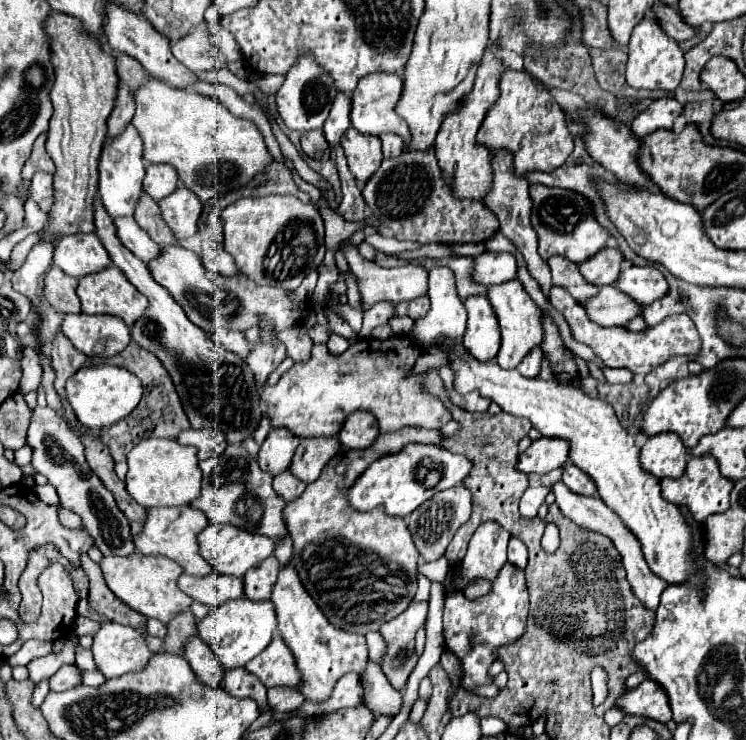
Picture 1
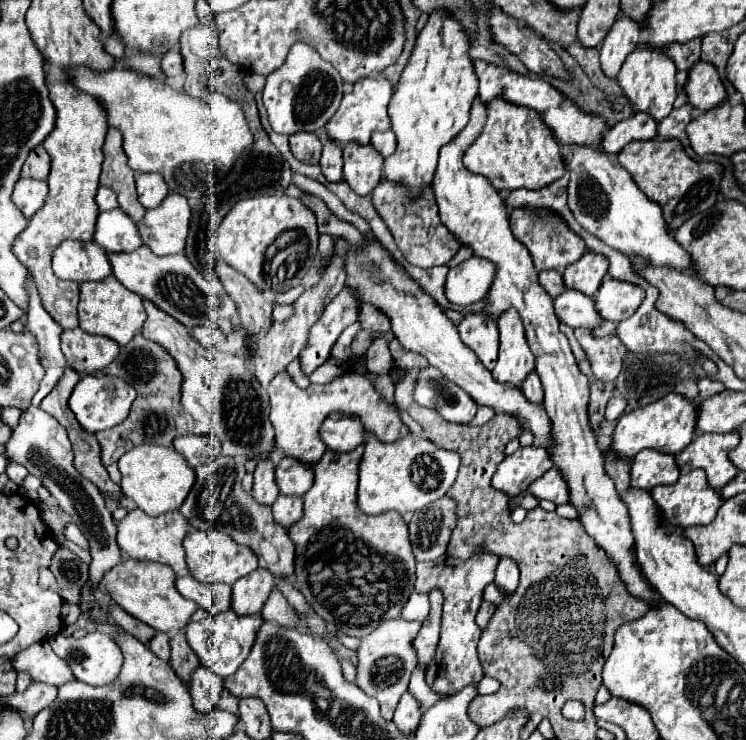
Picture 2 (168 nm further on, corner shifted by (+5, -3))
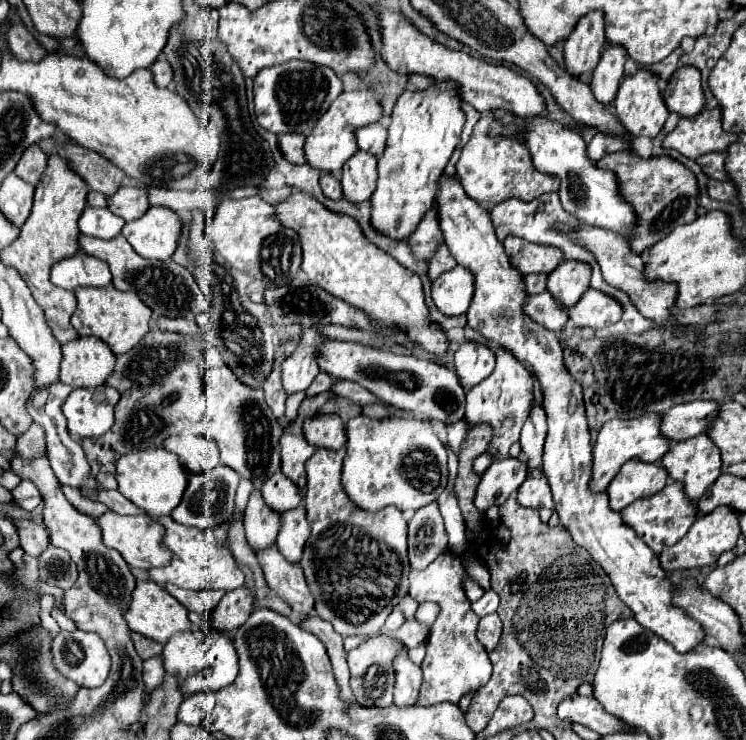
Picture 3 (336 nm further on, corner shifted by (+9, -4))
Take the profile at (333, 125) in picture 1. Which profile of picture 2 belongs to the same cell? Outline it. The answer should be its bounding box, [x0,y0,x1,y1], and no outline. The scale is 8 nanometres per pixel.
[321,141,343,183]

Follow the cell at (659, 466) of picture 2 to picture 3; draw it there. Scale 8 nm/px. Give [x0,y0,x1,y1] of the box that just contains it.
[609,458,667,510]

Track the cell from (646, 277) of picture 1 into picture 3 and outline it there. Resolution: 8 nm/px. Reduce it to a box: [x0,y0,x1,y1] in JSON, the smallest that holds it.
[569,288,623,330]

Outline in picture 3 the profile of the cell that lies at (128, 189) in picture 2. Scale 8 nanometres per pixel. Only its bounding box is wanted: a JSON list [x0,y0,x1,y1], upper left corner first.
[39,138,125,196]

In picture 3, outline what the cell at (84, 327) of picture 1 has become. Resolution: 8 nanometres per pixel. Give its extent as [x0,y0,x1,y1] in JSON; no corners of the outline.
[59,336,115,388]

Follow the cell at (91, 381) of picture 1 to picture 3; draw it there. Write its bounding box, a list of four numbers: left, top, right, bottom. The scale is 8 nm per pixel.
[63,384,121,438]

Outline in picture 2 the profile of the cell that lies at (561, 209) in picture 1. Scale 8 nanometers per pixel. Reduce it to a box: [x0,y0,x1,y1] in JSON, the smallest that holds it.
[509,209,585,271]

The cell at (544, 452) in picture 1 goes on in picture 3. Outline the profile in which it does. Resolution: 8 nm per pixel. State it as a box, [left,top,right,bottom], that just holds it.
[475,458,527,510]

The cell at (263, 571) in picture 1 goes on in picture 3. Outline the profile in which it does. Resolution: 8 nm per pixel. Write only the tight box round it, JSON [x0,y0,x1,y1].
[209,586,253,630]

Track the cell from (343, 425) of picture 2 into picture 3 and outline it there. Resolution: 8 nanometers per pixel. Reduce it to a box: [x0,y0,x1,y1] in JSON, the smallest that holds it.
[303,414,347,450]

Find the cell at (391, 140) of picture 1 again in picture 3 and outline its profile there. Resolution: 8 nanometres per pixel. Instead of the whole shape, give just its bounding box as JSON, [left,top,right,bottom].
[357,124,387,156]

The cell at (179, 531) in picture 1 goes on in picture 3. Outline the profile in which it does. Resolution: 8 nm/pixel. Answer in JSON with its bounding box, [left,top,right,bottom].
[99,512,173,570]

